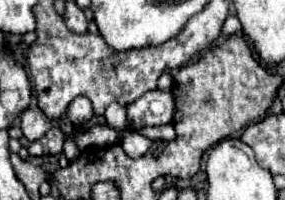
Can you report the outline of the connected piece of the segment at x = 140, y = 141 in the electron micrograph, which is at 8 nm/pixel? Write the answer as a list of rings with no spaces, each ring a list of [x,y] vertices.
[[[127,131],[127,133],[123,133],[123,139],[121,139],[121,147],[129,157],[145,155],[151,145],[153,145],[153,141],[137,131]]]

